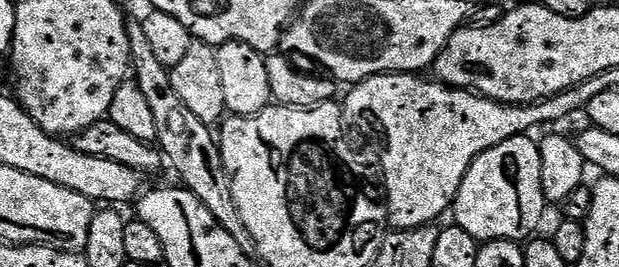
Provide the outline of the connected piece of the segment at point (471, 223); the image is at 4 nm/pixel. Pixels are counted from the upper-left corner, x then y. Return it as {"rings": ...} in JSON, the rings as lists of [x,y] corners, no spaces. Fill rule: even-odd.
{"rings":[[[530,135],[509,138],[485,150],[469,166],[455,196],[453,213],[454,223],[469,230],[475,240],[523,242],[538,233],[535,231],[543,220],[545,201],[541,190],[541,154],[538,143],[531,139]]]}

